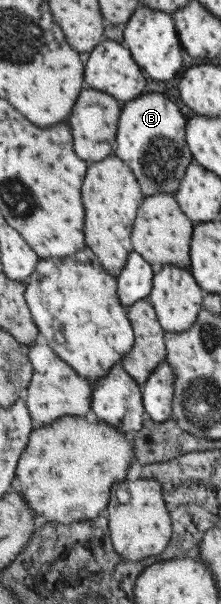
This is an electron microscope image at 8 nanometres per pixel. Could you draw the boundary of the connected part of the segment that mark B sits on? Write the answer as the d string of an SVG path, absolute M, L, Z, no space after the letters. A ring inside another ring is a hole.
M145 94L122 104L112 154L131 167L143 196L177 192L187 167L195 162L186 143L186 126L177 104L163 94Z

